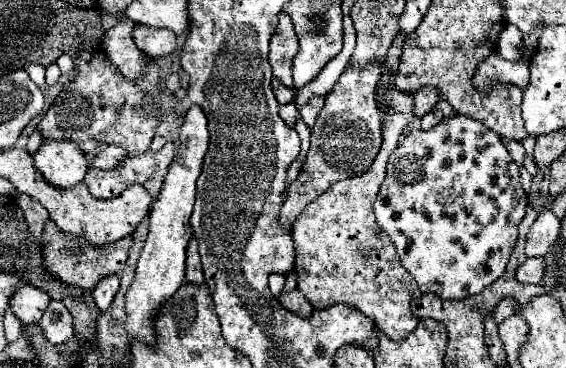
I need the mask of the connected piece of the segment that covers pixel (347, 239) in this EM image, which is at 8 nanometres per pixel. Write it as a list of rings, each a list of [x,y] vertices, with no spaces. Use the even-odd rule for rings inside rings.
[[[383,67],[375,99],[381,111],[383,143],[373,165],[363,175],[337,181],[333,187],[329,187],[329,191],[305,207],[305,211],[293,223],[291,237],[295,241],[297,253],[297,289],[309,299],[309,303],[313,303],[313,309],[327,309],[329,305],[337,303],[351,305],[377,323],[377,329],[389,339],[401,341],[419,323],[411,311],[411,301],[419,299],[423,293],[417,283],[413,283],[413,277],[401,267],[389,235],[377,227],[373,203],[379,185],[385,179],[387,157],[395,151],[401,131],[411,121],[413,97],[409,93],[399,93],[391,85],[389,69]]]

